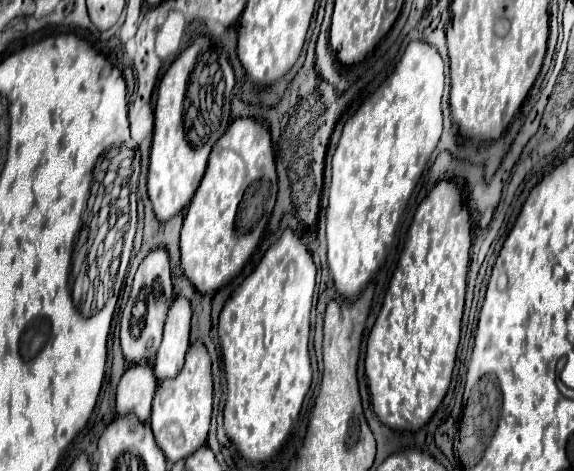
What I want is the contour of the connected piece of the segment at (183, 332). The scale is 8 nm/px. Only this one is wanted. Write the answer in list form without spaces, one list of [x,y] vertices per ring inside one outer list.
[[[178,296],[168,310],[162,344],[154,360],[154,374],[158,380],[174,378],[180,372],[184,364],[184,354],[190,344],[188,338],[190,338],[190,302]]]

